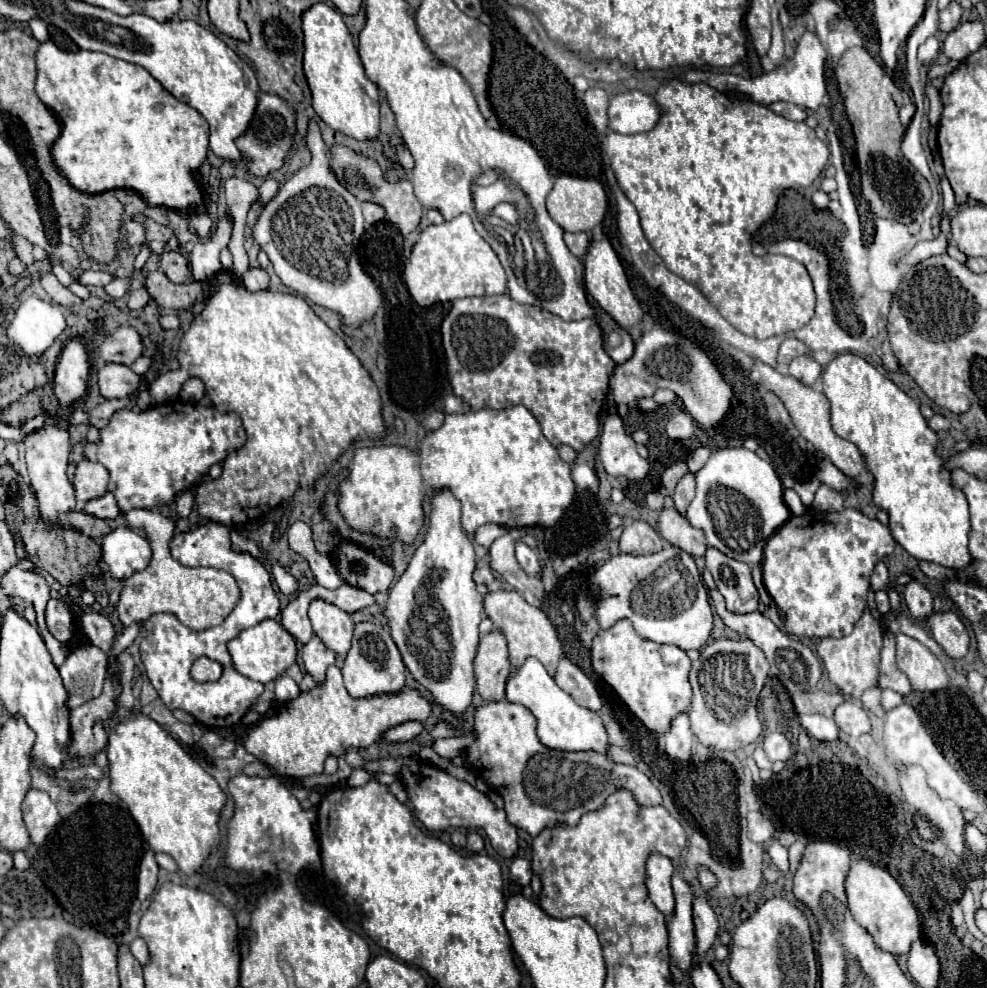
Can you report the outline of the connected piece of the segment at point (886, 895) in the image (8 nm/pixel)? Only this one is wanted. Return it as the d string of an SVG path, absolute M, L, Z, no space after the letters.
M854 860L846 876L846 894L854 920L868 930L868 934L874 938L874 944L882 952L890 952L894 956L910 952L912 942L920 938L918 912L900 884L884 868L866 860Z

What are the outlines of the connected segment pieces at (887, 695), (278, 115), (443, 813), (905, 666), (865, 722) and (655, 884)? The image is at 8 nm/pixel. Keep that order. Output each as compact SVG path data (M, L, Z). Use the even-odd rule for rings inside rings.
M884 690L884 692L882 692L882 700L880 700L880 704L882 704L884 712L888 712L888 710L896 708L896 706L900 704L900 700L902 700L902 696L896 694L894 690Z
M260 94L260 102L256 108L256 116L244 136L236 140L238 148L242 150L244 158L250 162L250 172L254 176L266 176L282 166L286 152L292 146L292 138L296 134L296 120L294 110L276 94Z
M346 754L346 762L352 768L364 768L368 774L384 772L384 774L400 776L400 780L404 782L404 788L412 800L416 818L430 832L444 832L448 828L476 828L476 830L484 830L492 848L500 856L512 858L514 852L518 850L518 834L516 834L516 828L512 824L508 824L506 812L498 810L486 794L478 792L470 784L464 784L464 780L462 782L456 780L452 774L444 772L442 768L422 762L416 756L398 756L398 758L386 756L386 758L376 758L372 762L364 762L364 758L360 754Z
M898 634L896 660L918 692L936 692L952 686L944 664L926 646L906 634Z
M848 700L836 708L834 720L836 720L838 728L842 732L846 732L848 736L860 736L860 734L866 734L872 730L868 712L858 702L852 702L852 700Z
M652 854L648 858L648 866L646 866L646 886L650 892L650 898L654 902L654 906L664 914L670 916L674 912L674 892L670 886L670 878L672 878L672 862L664 856Z

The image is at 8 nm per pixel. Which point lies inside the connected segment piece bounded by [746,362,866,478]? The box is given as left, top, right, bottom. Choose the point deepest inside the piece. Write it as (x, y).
(808, 408)

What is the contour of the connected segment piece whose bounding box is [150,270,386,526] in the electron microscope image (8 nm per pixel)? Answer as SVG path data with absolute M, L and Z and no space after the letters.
M220 270L216 276L212 276L210 280L210 294L208 298L204 300L204 308L198 316L194 316L194 320L190 322L190 328L184 332L184 336L180 338L180 344L178 344L178 354L176 354L176 360L180 362L180 368L174 370L174 372L168 372L160 378L154 380L154 384L150 386L150 394L152 398L156 400L156 404L164 404L166 400L170 400L172 396L176 396L182 388L182 384L190 378L200 378L206 386L206 394L208 398L212 400L212 406L218 410L218 412L236 412L242 420L242 426L246 430L246 444L238 450L232 450L228 452L228 456L224 458L222 462L222 474L218 480L210 480L210 482L202 482L198 488L196 488L196 506L198 506L198 512L200 516L206 516L214 522L220 522L220 524L226 524L226 526L240 526L240 524L246 524L248 520L254 520L254 518L260 518L262 514L266 514L270 508L278 506L282 500L286 498L292 498L292 494L296 492L298 486L304 486L304 488L312 488L314 480L320 478L328 466L332 464L332 460L336 460L348 446L352 440L356 438L370 438L370 440L376 440L376 438L382 438L386 434L386 426L382 422L382 400L380 400L380 394L378 394L378 386L376 382L370 378L370 374L366 372L366 368L360 364L360 360L352 354L352 350L346 346L346 342L328 326L324 324L316 312L310 308L310 304L298 296L298 294L282 294L282 292L274 292L274 290L258 290L258 292L248 292L236 278L232 272L228 270Z

